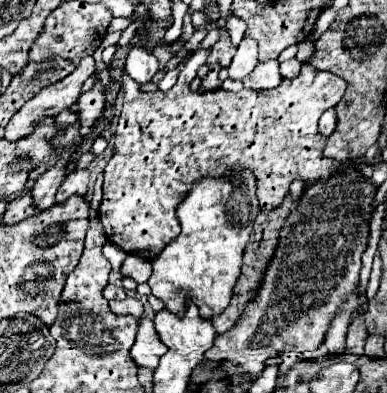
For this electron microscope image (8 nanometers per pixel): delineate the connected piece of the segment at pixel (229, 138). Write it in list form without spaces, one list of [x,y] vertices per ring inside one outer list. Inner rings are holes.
[[[304,64],[298,78],[282,80],[280,86],[266,92],[246,90],[246,96],[190,96],[190,82],[190,66],[180,70],[176,86],[168,92],[140,92],[140,86],[132,82],[130,76],[122,76],[124,106],[118,118],[114,154],[104,170],[104,198],[98,216],[102,218],[104,232],[112,244],[146,260],[154,260],[160,250],[180,234],[176,208],[202,178],[234,178],[242,170],[250,170],[256,178],[260,210],[270,212],[282,204],[294,180],[312,186],[320,180],[328,180],[334,172],[344,172],[348,168],[348,162],[338,162],[322,154],[328,138],[318,132],[318,116],[328,108],[334,108],[346,92],[346,82],[340,76]]]

